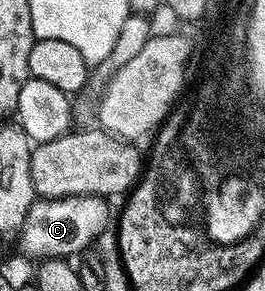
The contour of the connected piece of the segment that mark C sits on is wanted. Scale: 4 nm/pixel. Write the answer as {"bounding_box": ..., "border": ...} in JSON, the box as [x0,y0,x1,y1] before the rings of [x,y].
{"bounding_box":[19,195,109,261],"border":[[[65,195],[62,199],[38,198],[30,206],[23,221],[19,237],[21,251],[33,261],[42,259],[65,259],[77,255],[89,247],[105,231],[109,223],[109,207],[99,195]]]}

